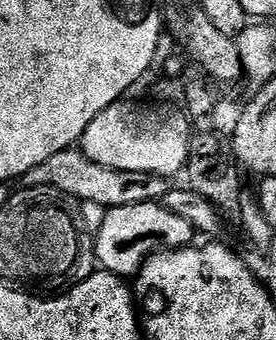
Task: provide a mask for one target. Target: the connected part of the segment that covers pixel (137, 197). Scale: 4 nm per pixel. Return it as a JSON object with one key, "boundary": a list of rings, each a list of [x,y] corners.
{"boundary":[[[77,147],[59,151],[59,155],[51,155],[51,159],[39,163],[39,167],[25,174],[23,181],[24,184],[29,184],[26,186],[30,190],[37,191],[42,187],[46,190],[58,189],[59,192],[66,193],[67,196],[74,197],[77,201],[86,201],[89,205],[102,205],[102,210],[105,211],[148,201],[157,203],[171,189],[170,182],[155,173],[132,173],[131,171],[108,169],[105,165],[95,163],[91,158],[85,156],[84,152]]]}

